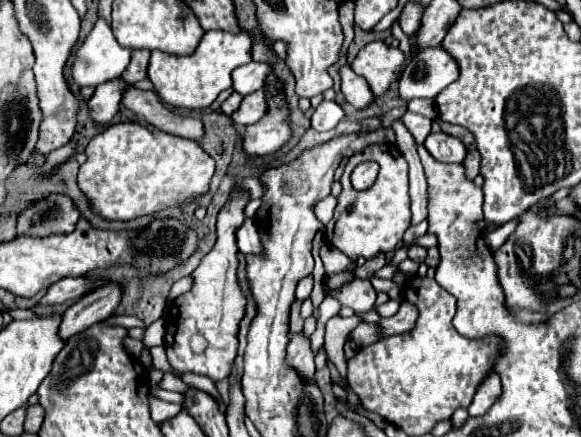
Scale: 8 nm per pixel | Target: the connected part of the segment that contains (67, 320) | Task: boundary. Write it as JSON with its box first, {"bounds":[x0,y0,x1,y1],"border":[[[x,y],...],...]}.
{"bounds":[59,285,121,341],"border":[[[105,285],[81,297],[63,313],[59,325],[59,337],[67,341],[69,337],[89,329],[89,325],[105,321],[119,305],[119,301],[121,301],[121,291],[117,285]]]}

